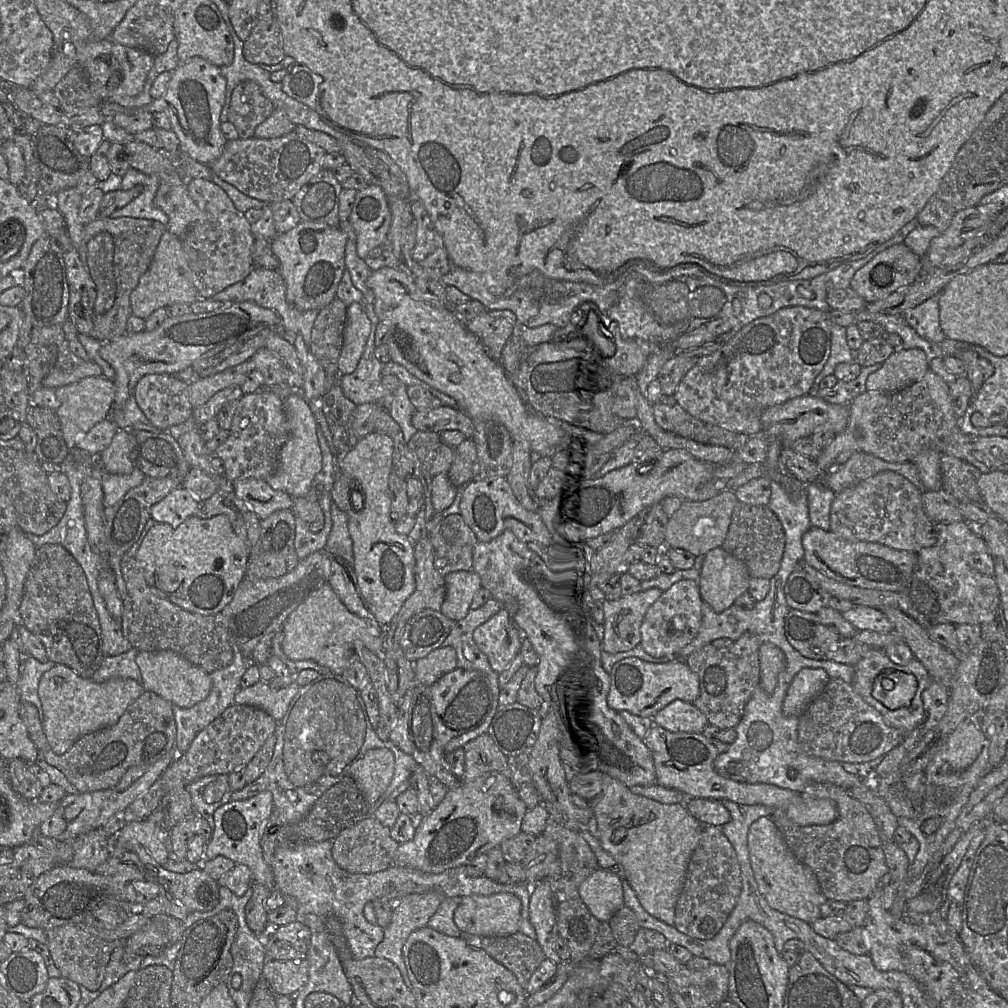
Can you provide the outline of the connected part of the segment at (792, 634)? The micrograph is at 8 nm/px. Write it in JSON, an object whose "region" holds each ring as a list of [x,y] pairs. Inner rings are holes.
{"region":[[[790,609],[784,620],[785,636],[802,656],[826,660],[826,655],[842,638],[823,625],[816,614]]]}

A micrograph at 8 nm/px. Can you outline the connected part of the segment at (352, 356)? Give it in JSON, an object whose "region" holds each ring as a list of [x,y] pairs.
{"region":[[[354,302],[347,306],[347,318],[343,332],[343,345],[338,359],[339,375],[351,374],[364,352],[371,322],[362,306]]]}

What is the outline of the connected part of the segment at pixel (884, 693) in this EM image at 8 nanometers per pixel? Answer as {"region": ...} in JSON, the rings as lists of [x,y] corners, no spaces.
{"region":[[[887,671],[878,675],[873,683],[872,696],[886,708],[896,710],[907,707],[913,700],[918,681],[912,674]]]}

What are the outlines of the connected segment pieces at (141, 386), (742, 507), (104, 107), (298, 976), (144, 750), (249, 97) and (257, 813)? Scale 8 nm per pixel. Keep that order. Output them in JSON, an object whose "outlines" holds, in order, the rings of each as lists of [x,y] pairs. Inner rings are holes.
{"outlines":[[[[147,374],[136,384],[134,397],[137,405],[159,431],[167,431],[171,426],[179,425],[192,418],[193,407],[189,400],[189,382],[180,380],[171,374]]],[[[738,501],[721,547],[745,564],[751,578],[771,579],[780,569],[785,542],[786,537],[781,522],[767,506]]],[[[194,57],[178,65],[172,72],[164,95],[153,99],[146,106],[126,108],[102,100],[100,110],[108,119],[113,119],[117,114],[134,115],[140,111],[150,113],[164,111],[170,117],[171,128],[179,140],[181,153],[199,163],[210,165],[220,157],[227,142],[220,128],[220,113],[225,103],[225,94],[226,79],[221,75],[220,68],[201,57]]],[[[268,959],[262,972],[262,979],[268,981],[277,996],[295,996],[307,984],[308,978],[307,959]]],[[[145,691],[128,706],[116,724],[80,737],[63,755],[52,751],[33,704],[21,702],[19,716],[46,762],[61,771],[79,792],[94,792],[115,787],[130,767],[151,765],[174,749],[177,727],[172,705],[158,694]]],[[[243,81],[233,90],[228,109],[228,121],[238,132],[241,139],[254,137],[256,127],[264,122],[274,111],[273,103],[264,96],[260,87],[253,81]]],[[[262,791],[246,800],[229,801],[214,812],[214,832],[203,853],[202,863],[224,855],[235,861],[236,864],[246,865],[251,873],[253,882],[258,882],[270,890],[276,889],[272,867],[264,859],[261,838],[267,827],[273,810],[273,796],[270,791]]]]}

